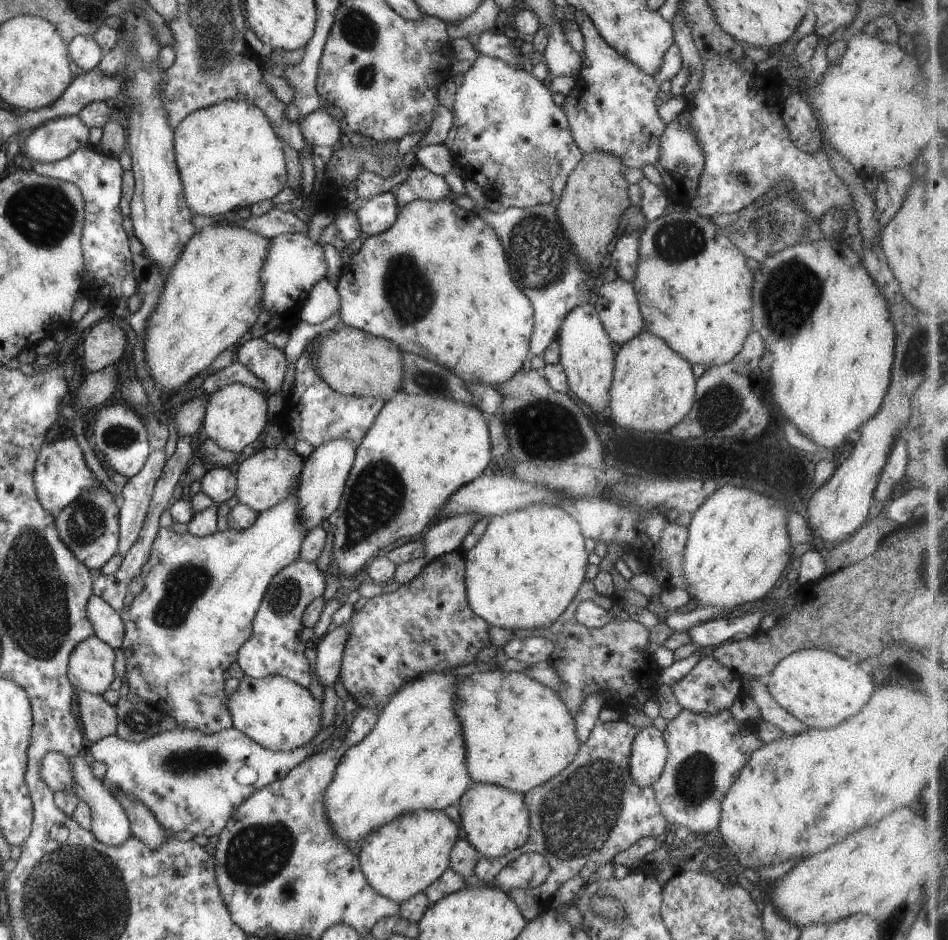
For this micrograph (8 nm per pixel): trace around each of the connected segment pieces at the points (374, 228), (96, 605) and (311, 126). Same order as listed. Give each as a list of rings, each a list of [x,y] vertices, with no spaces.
[[[393,191],[375,195],[356,211],[356,222],[367,236],[381,234],[393,224],[398,207]]]
[[[92,594],[86,602],[86,615],[92,624],[94,635],[101,642],[112,649],[120,648],[124,635],[124,624],[119,611]]]
[[[323,108],[315,109],[306,114],[299,122],[298,128],[304,140],[312,146],[338,145],[341,130],[340,124]]]

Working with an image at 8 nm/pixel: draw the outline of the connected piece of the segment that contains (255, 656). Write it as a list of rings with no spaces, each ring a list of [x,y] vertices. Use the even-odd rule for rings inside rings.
[[[297,558],[275,573],[265,587],[263,598],[252,620],[251,636],[237,649],[236,662],[248,677],[260,679],[264,676],[279,675],[299,686],[309,686],[311,673],[309,661],[303,655],[305,643],[299,640],[303,628],[303,609],[321,595],[325,588],[325,576],[315,561],[307,562]]]

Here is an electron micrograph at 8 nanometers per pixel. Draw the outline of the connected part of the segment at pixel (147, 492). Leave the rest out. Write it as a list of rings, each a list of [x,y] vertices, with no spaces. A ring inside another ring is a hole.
[[[164,450],[147,455],[141,470],[129,477],[120,487],[123,503],[118,512],[118,544],[116,552],[123,556],[135,542],[142,527],[154,484],[162,473],[165,462]]]

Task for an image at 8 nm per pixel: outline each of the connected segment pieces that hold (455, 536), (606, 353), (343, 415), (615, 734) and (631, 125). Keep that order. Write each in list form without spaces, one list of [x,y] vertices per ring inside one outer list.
[[[469,512],[435,520],[433,526],[422,537],[422,557],[429,562],[436,556],[443,556],[459,548],[463,537],[481,517],[485,516]]]
[[[592,301],[572,308],[563,317],[557,340],[560,346],[558,363],[565,371],[568,389],[587,406],[591,406],[593,412],[601,412],[609,402],[614,355],[611,351],[611,340],[602,327]]]
[[[309,342],[294,364],[292,393],[285,397],[281,412],[268,421],[277,425],[288,440],[304,440],[309,442],[313,449],[327,441],[343,438],[357,444],[365,436],[369,425],[386,400],[383,397],[342,395],[331,390],[314,371],[312,354],[315,351],[317,349],[313,349]]]
[[[623,717],[617,719],[617,721],[609,722],[601,722],[597,719],[585,742],[579,745],[573,760],[559,774],[522,794],[529,819],[529,834],[525,844],[494,859],[481,856],[474,864],[473,872],[477,880],[482,881],[482,883],[491,883],[501,868],[520,854],[531,851],[546,857],[550,871],[538,887],[531,888],[529,886],[526,889],[506,890],[526,921],[533,920],[549,908],[553,892],[563,882],[577,876],[579,869],[586,862],[605,864],[605,862],[611,861],[615,854],[629,848],[639,838],[643,838],[643,836],[655,838],[668,829],[668,822],[660,811],[652,787],[636,787],[628,771],[630,746],[633,737],[639,731],[639,728],[627,723]]]
[[[577,9],[577,20],[579,20],[578,30],[584,38],[584,58],[579,74],[574,78],[574,86],[564,96],[561,106],[574,143],[582,153],[598,150],[619,157],[627,168],[641,169],[645,164],[654,166],[659,154],[659,137],[666,125],[659,119],[653,103],[653,98],[659,90],[658,84],[636,64],[613,50],[611,45],[599,36],[589,15]]]

